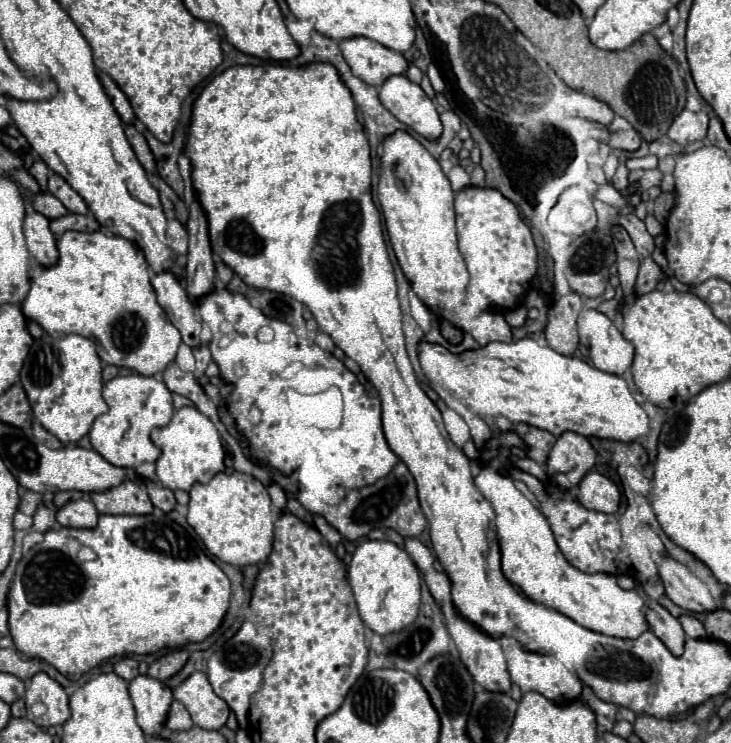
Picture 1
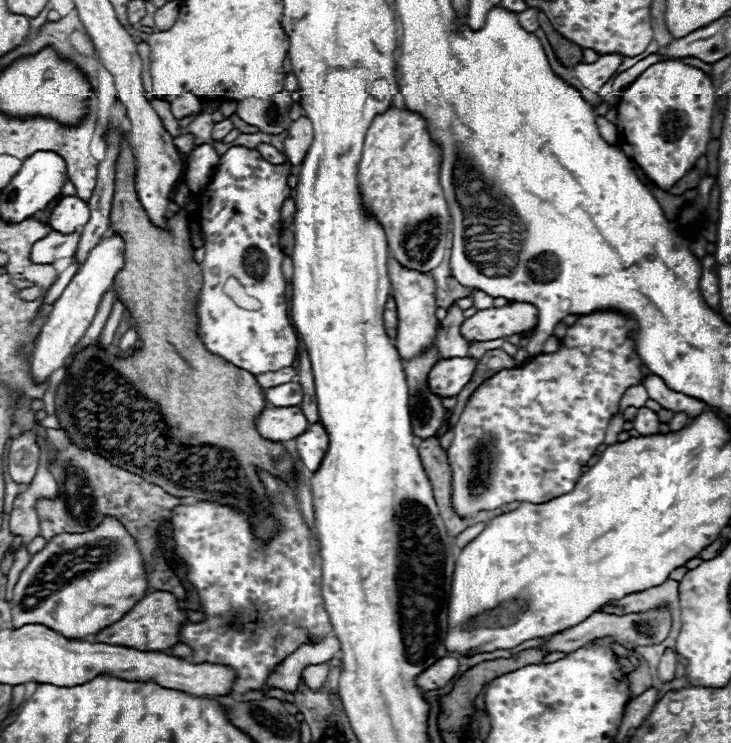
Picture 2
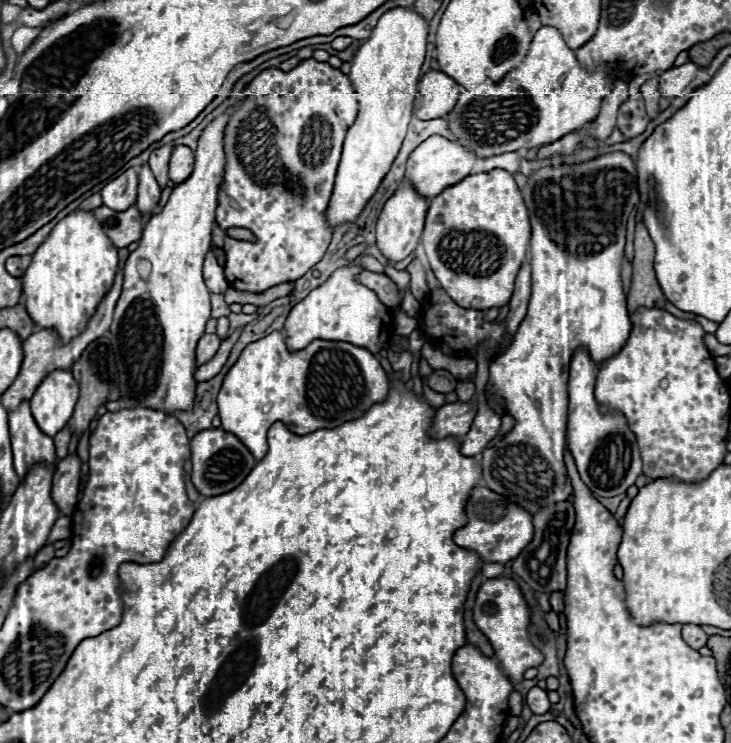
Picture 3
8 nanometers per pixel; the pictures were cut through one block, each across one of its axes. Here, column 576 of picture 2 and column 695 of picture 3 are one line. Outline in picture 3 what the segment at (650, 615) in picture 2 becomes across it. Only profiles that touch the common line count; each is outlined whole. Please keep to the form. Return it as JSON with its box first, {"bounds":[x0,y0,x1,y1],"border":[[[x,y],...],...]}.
{"bounds":[682,624,708,650],"border":[[[684,624],[684,628],[682,628],[682,638],[684,638],[686,644],[692,646],[694,650],[700,650],[700,648],[706,646],[706,642],[708,642],[708,634],[706,634],[698,624]]]}

